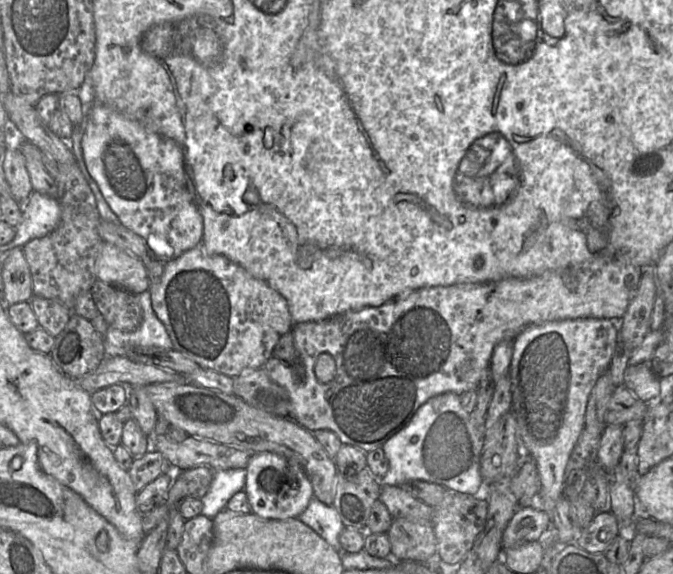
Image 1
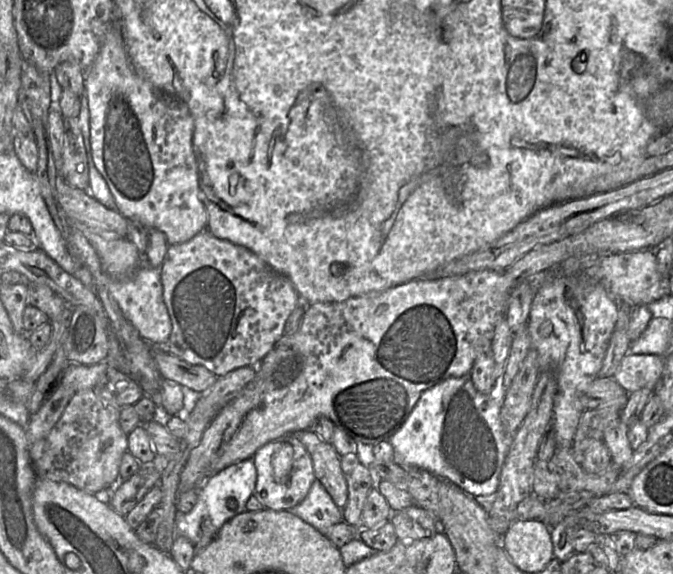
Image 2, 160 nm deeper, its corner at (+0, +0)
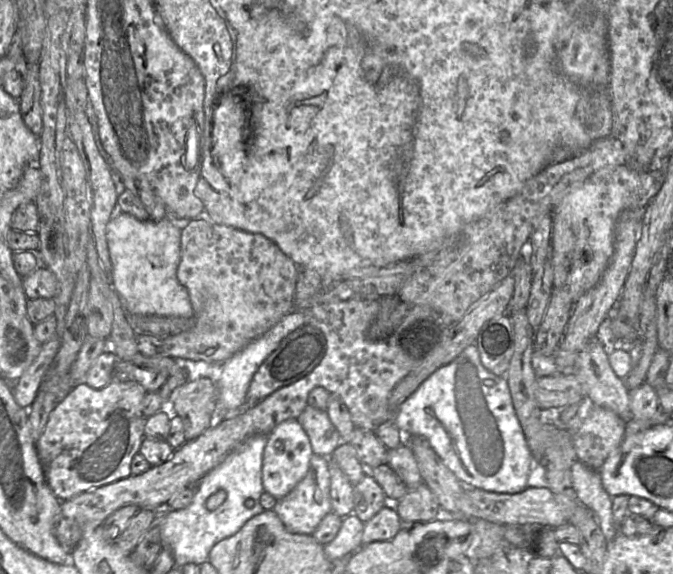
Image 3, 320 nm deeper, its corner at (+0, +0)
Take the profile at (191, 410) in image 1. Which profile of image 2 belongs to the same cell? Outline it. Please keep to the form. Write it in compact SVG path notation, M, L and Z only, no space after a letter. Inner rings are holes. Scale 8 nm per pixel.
M311 430L299 431L288 436L296 436L296 438L303 444L311 456L315 479L322 483L334 503L339 508L343 508L348 497L347 482L341 468L340 456L336 452L332 443L322 440Z

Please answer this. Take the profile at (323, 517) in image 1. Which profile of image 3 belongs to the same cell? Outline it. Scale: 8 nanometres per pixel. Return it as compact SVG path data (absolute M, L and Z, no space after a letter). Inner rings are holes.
M312 456L305 477L272 509L285 528L295 534L312 535L321 520L331 511L329 457Z

